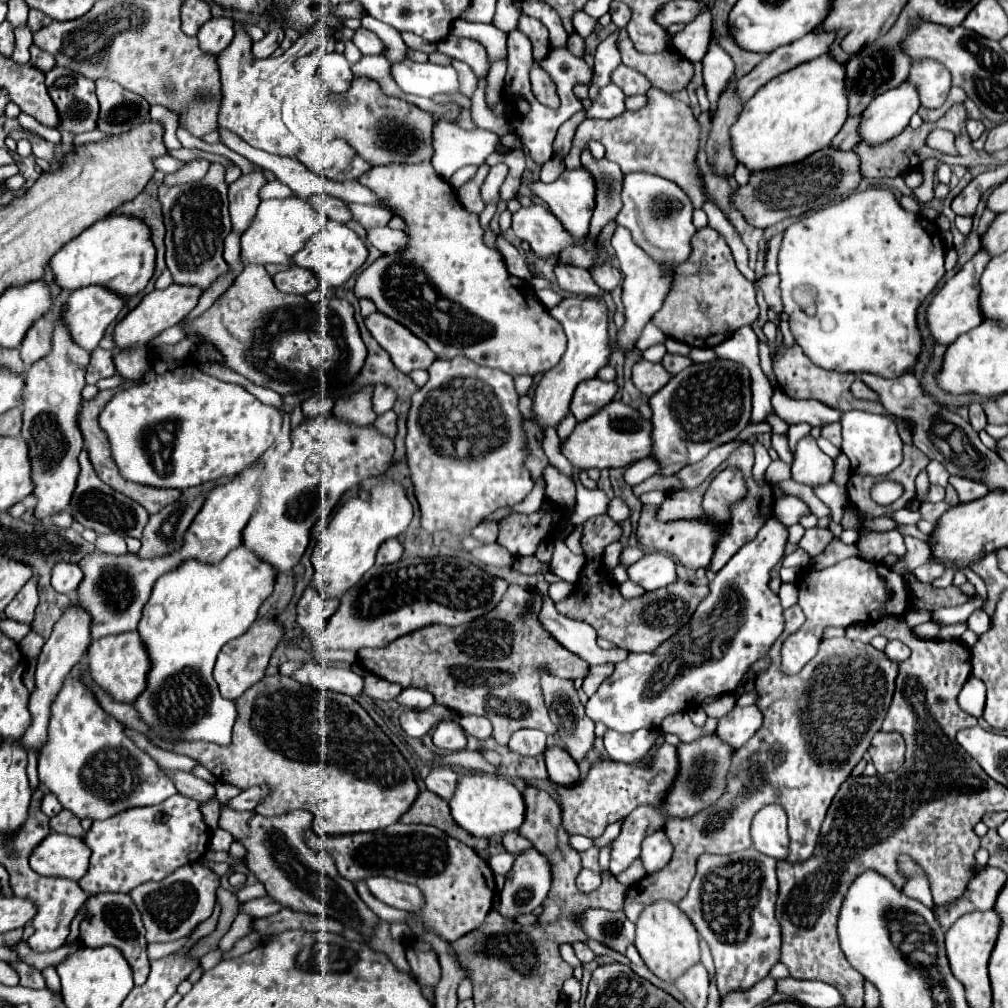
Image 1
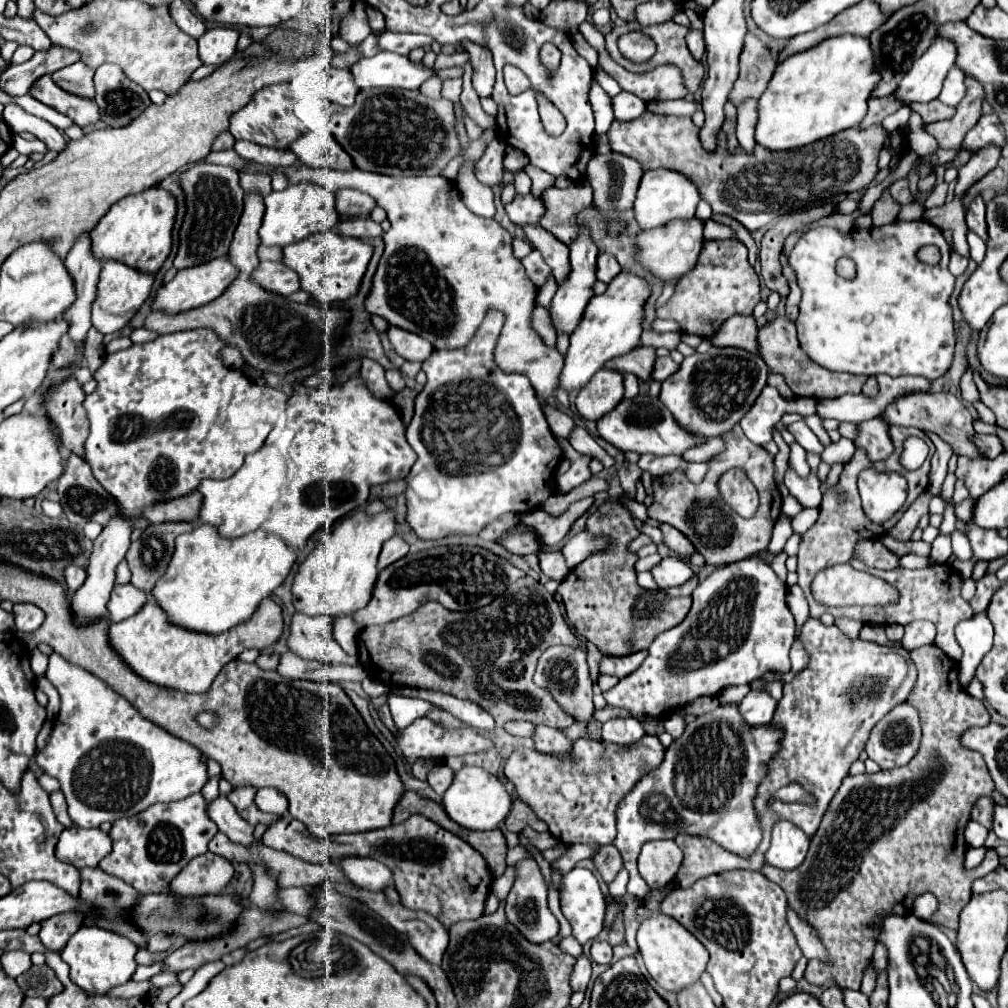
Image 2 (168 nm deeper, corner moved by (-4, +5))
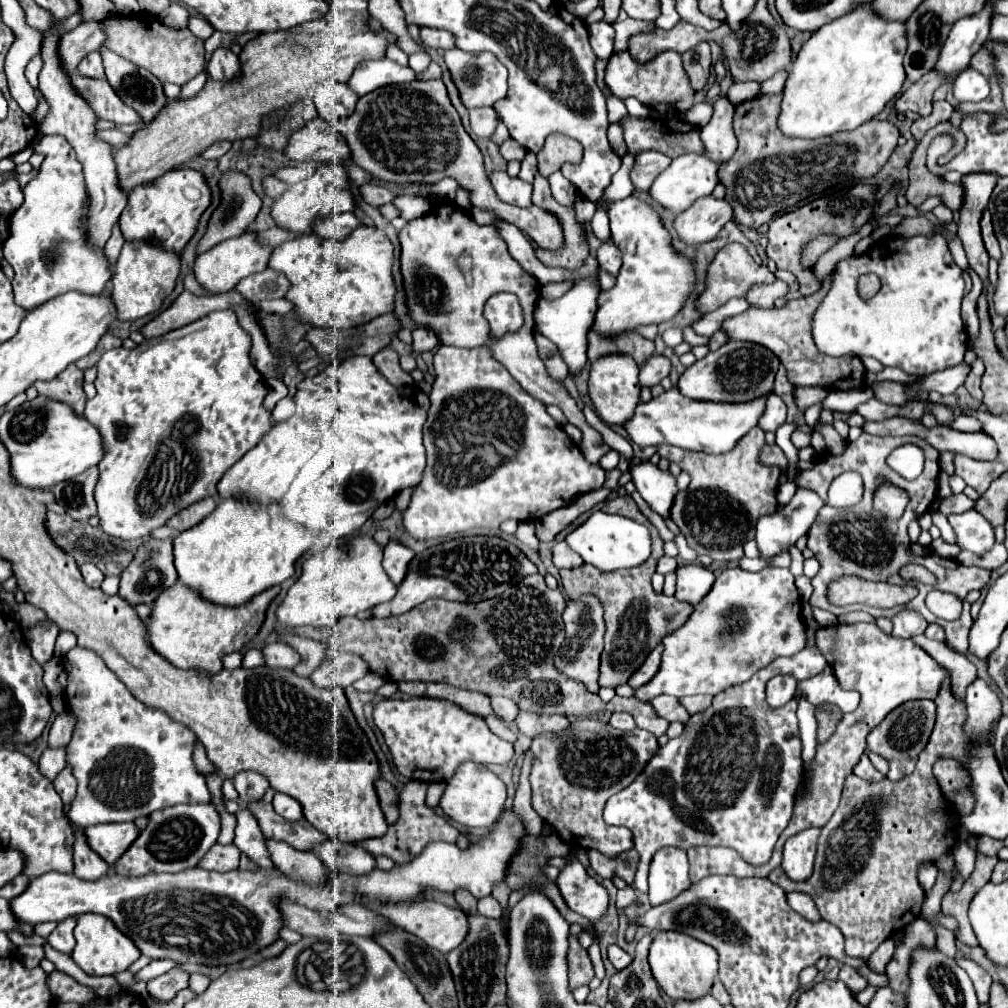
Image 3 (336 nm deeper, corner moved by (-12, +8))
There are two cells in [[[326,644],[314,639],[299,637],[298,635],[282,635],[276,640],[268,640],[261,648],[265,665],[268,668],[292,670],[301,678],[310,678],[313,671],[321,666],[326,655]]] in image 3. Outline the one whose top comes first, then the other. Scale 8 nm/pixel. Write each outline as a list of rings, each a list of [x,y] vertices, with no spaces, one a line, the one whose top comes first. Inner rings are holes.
[[[290,634],[279,636],[279,639],[297,650],[297,653],[301,655],[301,662],[292,671],[297,676],[310,678],[313,671],[321,666],[326,655],[326,644],[314,639]]]
[[[279,638],[268,640],[261,648],[265,665],[268,668],[292,670],[301,662],[301,655]]]

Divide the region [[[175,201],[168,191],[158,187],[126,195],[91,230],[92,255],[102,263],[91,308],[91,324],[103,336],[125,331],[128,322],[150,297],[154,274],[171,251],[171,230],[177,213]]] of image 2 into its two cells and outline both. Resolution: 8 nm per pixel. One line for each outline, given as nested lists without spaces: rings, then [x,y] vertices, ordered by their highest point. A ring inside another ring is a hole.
[[[150,187],[114,203],[90,232],[93,258],[102,264],[109,260],[124,262],[140,273],[158,273],[171,251],[171,230],[177,213],[175,201],[168,191]]]
[[[105,261],[102,264],[95,300],[91,308],[91,324],[104,335],[123,332],[137,310],[150,297],[154,274],[140,273],[124,262]]]

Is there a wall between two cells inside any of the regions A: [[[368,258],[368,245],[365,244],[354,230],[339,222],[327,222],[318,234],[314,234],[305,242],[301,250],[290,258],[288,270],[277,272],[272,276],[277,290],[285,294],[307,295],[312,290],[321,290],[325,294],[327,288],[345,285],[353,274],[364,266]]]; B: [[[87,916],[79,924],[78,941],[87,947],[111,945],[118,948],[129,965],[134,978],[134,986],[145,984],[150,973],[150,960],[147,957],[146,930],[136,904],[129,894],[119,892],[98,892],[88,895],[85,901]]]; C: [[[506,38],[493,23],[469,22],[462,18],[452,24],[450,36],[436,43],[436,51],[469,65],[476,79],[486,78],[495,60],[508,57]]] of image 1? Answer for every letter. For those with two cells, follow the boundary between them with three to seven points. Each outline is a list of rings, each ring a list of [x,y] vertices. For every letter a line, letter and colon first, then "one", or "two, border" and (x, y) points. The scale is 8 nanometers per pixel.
A: two, border (291, 264), (308, 269), (319, 285)
B: one
C: two, border (451, 34), (476, 40), (486, 50), (488, 60), (491, 63)

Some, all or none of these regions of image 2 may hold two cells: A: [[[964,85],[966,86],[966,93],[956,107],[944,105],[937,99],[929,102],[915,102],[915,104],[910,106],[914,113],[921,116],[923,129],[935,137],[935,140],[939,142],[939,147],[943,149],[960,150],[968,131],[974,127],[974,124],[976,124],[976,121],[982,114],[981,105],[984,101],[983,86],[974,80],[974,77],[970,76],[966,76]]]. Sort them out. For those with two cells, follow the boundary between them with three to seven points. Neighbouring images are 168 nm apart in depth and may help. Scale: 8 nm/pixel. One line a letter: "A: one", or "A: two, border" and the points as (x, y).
A: two, border (956, 107), (953, 115), (949, 118), (923, 124)

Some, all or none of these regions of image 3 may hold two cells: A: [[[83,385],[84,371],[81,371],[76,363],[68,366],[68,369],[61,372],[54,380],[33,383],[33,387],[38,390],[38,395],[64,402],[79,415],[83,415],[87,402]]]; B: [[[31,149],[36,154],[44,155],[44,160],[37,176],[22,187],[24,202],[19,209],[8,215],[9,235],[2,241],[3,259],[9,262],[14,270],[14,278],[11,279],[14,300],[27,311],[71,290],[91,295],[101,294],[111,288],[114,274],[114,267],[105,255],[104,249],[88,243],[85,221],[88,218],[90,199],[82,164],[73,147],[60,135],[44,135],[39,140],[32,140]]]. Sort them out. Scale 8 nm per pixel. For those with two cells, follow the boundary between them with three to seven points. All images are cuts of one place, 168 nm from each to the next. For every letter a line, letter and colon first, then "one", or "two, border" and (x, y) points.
A: one
B: one

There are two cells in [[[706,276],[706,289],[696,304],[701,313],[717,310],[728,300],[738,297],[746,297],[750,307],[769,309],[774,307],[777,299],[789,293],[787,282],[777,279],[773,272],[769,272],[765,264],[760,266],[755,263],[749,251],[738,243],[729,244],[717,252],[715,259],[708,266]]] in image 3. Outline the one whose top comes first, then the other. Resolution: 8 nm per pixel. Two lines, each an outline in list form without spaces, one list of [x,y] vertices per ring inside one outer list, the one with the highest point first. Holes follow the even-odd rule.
[[[738,243],[729,244],[717,252],[715,259],[708,266],[706,276],[706,289],[696,304],[701,313],[717,310],[732,298],[746,297],[749,288],[753,285],[770,284],[777,279],[773,272],[769,272],[765,264],[760,266],[755,263],[749,251]]]
[[[775,279],[770,284],[757,284],[749,288],[746,294],[750,307],[762,307],[769,309],[774,307],[777,299],[785,297],[789,293],[787,282]]]

